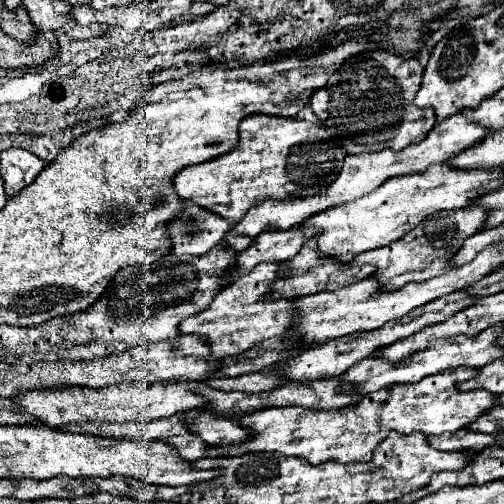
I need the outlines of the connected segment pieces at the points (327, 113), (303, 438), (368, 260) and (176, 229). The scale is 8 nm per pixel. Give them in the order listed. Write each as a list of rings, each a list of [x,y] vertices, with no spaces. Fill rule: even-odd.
[[[371,50],[355,60],[343,62],[333,74],[329,74],[327,84],[313,92],[311,108],[337,136],[371,132],[371,140],[365,144],[367,152],[383,148],[403,150],[409,144],[421,142],[435,126],[435,122],[425,126],[425,118],[429,118],[433,110],[417,108],[411,102],[420,89],[422,76],[423,66],[417,58],[397,58],[397,54],[385,54],[385,50]],[[385,62],[401,64],[392,76],[398,75],[398,78],[389,78],[389,74],[385,74]],[[408,62],[413,62],[413,66]],[[421,114],[425,114],[425,118],[421,118]]]
[[[473,368],[461,370],[443,370],[435,376],[423,378],[417,384],[401,384],[389,386],[389,400],[381,402],[373,396],[365,396],[357,406],[347,406],[341,410],[313,410],[301,406],[289,408],[263,408],[251,414],[241,416],[241,424],[247,430],[253,430],[257,438],[247,438],[241,446],[231,446],[229,450],[221,450],[215,446],[207,446],[207,456],[241,456],[247,452],[273,452],[281,456],[297,456],[313,466],[323,464],[327,460],[349,464],[349,462],[369,462],[375,446],[391,432],[411,434],[423,432],[443,434],[443,432],[457,432],[459,428],[473,422],[479,414],[489,410],[495,404],[495,394],[485,390],[471,390],[459,392],[455,382],[463,382],[475,376]]]
[[[481,206],[465,208],[465,210],[441,210],[441,212],[425,218],[425,222],[421,222],[417,228],[413,228],[409,234],[399,238],[397,242],[391,242],[389,246],[381,246],[377,250],[369,250],[365,254],[357,254],[357,258],[353,258],[353,262],[345,264],[345,270],[355,268],[355,266],[373,264],[377,268],[375,280],[381,284],[381,290],[397,290],[403,284],[413,280],[413,270],[423,270],[433,260],[441,260],[441,258],[449,260],[451,254],[459,250],[459,246],[463,244],[465,238],[473,236],[477,230],[483,228],[485,218],[487,218],[487,214]]]
[[[187,206],[181,216],[167,226],[167,234],[173,242],[171,254],[175,256],[201,256],[217,246],[227,232],[229,222],[201,206]]]

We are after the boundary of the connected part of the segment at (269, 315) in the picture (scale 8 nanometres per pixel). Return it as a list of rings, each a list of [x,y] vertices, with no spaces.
[[[265,262],[257,266],[253,272],[249,272],[245,278],[227,284],[225,290],[217,292],[217,298],[213,298],[207,310],[189,316],[181,322],[179,334],[203,336],[209,344],[213,360],[221,360],[225,356],[237,356],[265,338],[281,336],[293,322],[293,302],[287,298],[267,302],[263,298],[269,292],[269,284],[277,274],[277,266],[279,264]]]

